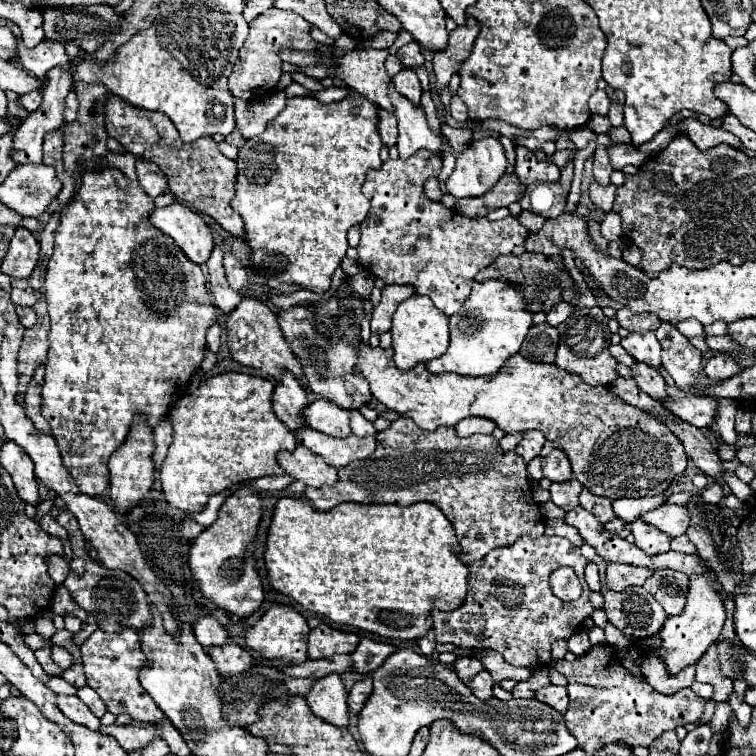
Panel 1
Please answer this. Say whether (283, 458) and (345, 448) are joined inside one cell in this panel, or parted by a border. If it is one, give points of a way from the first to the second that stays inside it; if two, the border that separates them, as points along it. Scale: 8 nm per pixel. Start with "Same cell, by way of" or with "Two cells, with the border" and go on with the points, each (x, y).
Two cells, with the border (297, 445), (307, 447), (310, 451), (320, 455), (326, 463), (339, 470)

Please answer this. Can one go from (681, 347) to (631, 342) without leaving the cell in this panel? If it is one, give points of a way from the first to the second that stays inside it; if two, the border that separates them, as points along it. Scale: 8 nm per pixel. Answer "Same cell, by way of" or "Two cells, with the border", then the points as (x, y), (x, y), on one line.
Two cells, with the border (655, 332), (657, 340), (660, 342), (662, 348), (661, 367)

